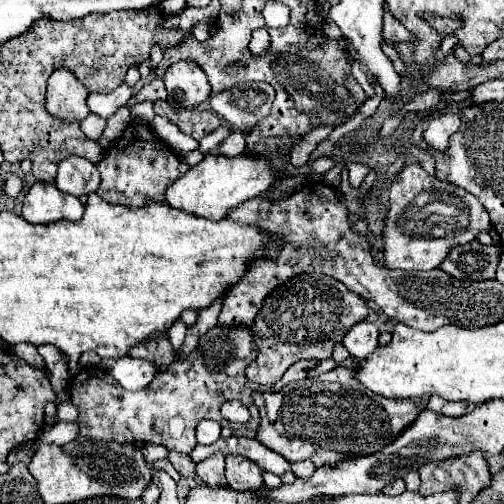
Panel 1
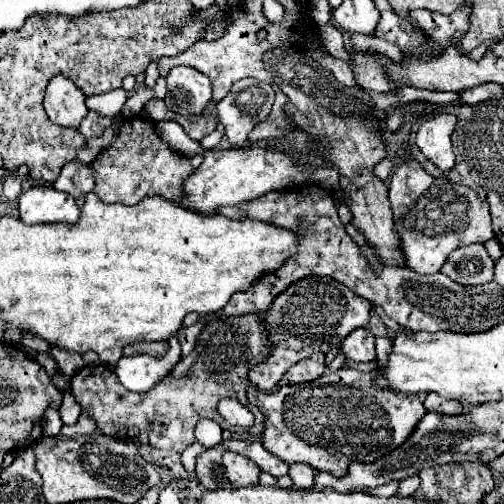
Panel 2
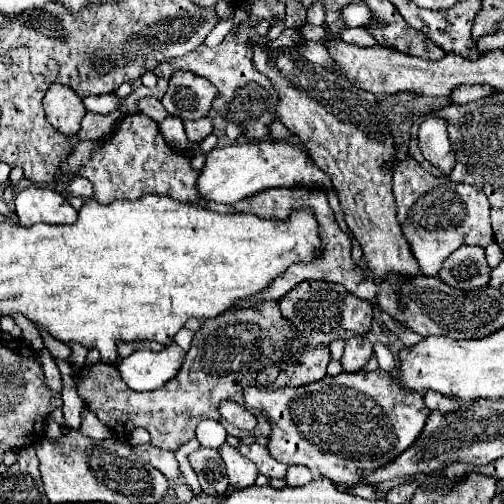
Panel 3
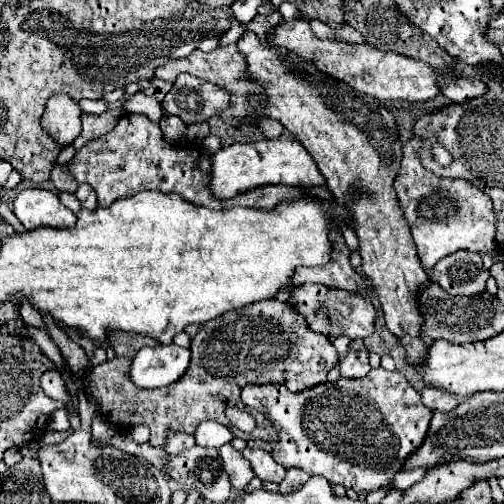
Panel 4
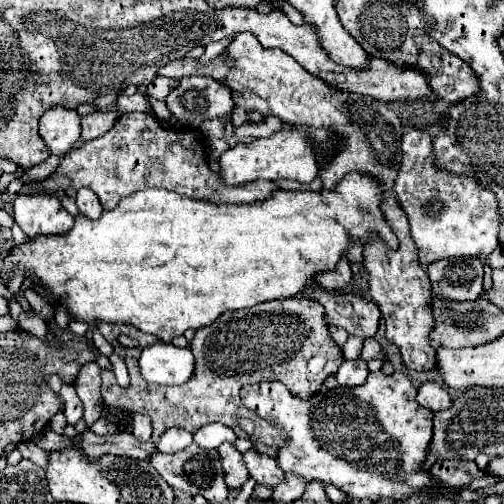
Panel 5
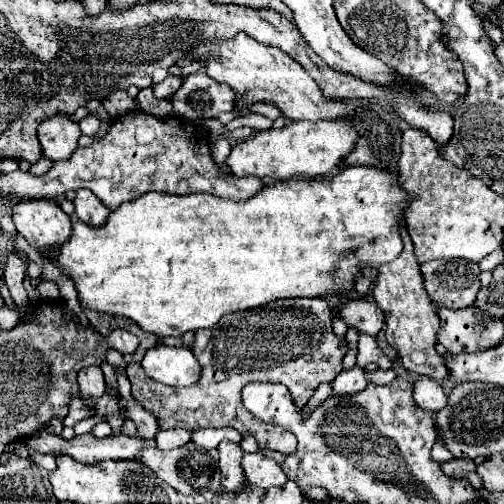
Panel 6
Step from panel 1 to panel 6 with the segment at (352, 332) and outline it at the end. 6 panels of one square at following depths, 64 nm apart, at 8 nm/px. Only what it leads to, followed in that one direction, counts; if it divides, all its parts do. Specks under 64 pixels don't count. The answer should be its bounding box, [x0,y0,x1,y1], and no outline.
[332,366,366,394]

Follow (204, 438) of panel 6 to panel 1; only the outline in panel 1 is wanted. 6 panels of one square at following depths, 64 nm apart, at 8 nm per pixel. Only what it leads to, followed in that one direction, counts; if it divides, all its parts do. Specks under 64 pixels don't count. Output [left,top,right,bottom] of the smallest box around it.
[196,420,220,444]

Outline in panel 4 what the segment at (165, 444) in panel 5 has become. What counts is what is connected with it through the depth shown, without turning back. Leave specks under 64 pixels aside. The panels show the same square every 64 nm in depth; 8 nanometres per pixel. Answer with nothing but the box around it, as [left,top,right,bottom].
[164,434,196,456]

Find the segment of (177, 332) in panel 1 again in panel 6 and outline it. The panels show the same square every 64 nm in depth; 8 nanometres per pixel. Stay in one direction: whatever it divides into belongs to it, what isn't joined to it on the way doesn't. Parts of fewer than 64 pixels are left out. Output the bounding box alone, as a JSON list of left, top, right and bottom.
[140,346,200,386]

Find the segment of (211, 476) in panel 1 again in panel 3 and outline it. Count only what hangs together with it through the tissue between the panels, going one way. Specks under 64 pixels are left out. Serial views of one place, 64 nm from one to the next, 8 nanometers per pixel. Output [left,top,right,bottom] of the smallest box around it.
[190,448,228,496]

